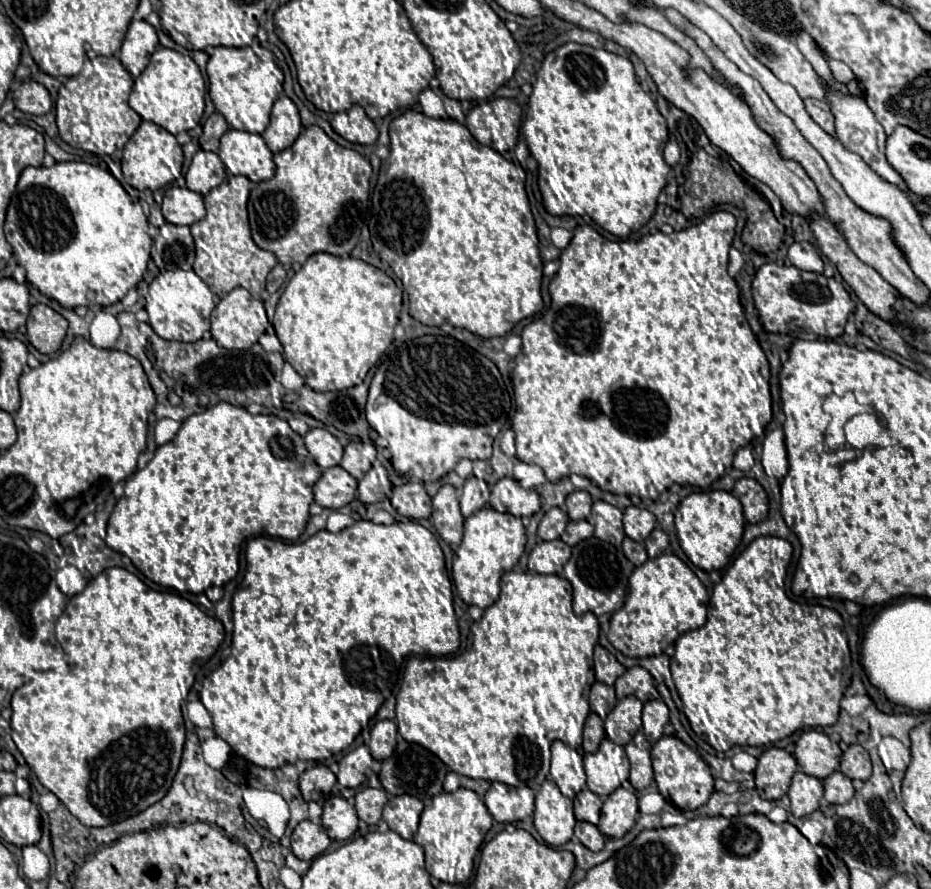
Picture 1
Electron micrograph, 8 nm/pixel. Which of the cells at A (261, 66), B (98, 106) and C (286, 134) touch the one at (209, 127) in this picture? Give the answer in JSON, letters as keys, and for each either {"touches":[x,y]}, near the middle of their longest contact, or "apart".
{"A":{"touches":[224,118]},"B":"apart","C":"apart"}

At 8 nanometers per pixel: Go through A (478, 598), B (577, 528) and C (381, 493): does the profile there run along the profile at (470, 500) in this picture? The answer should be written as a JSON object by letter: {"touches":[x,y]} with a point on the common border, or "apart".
{"A":{"touches":[476,512]},"B":"apart","C":"apart"}

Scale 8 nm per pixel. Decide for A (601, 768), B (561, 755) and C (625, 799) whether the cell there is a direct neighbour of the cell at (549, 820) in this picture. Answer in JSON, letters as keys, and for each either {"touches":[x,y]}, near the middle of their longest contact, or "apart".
{"A":"apart","B":{"touches":[559,789]},"C":"apart"}

